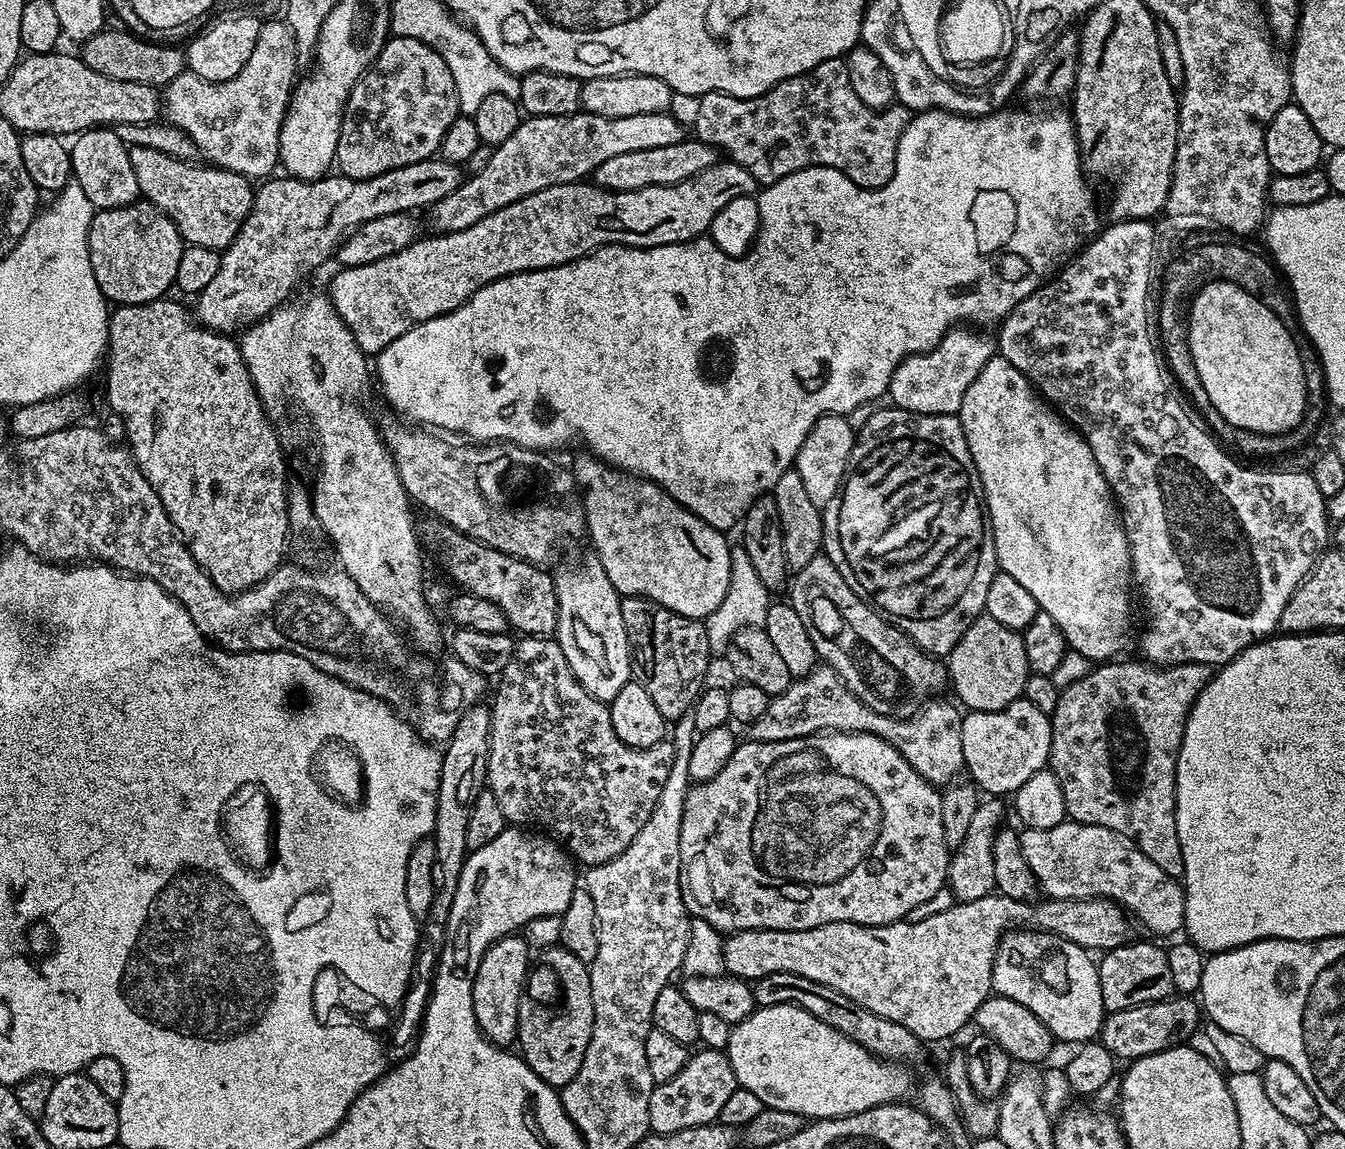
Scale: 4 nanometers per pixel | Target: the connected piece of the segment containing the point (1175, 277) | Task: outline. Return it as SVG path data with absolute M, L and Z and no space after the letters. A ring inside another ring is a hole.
M1204 244L1189 258L1188 264L1183 264L1183 259L1177 258L1162 273L1164 289L1160 292L1158 340L1162 345L1162 356L1166 361L1167 371L1173 381L1176 379L1184 387L1185 394L1196 403L1197 410L1210 423L1218 426L1224 424L1224 419L1222 414L1218 414L1218 410L1214 410L1214 402L1210 402L1210 394L1206 394L1198 378L1198 366L1194 366L1194 358L1190 354L1190 346L1186 339L1186 305L1194 290L1207 284L1209 280L1228 280L1231 284L1242 286L1248 292L1261 297L1264 304L1270 306L1274 314L1278 314L1282 323L1289 326L1295 325L1298 317L1289 289L1275 263L1267 255L1264 256L1259 256L1254 249L1243 248L1240 244ZM1162 343L1164 343L1164 348Z

